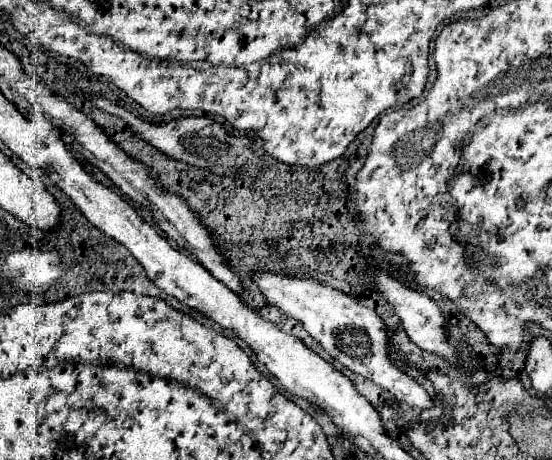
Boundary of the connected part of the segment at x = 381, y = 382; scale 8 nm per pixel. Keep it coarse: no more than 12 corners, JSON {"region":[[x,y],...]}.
{"region":[[251,271],[269,305],[341,365],[411,407],[373,309],[315,279]]}

